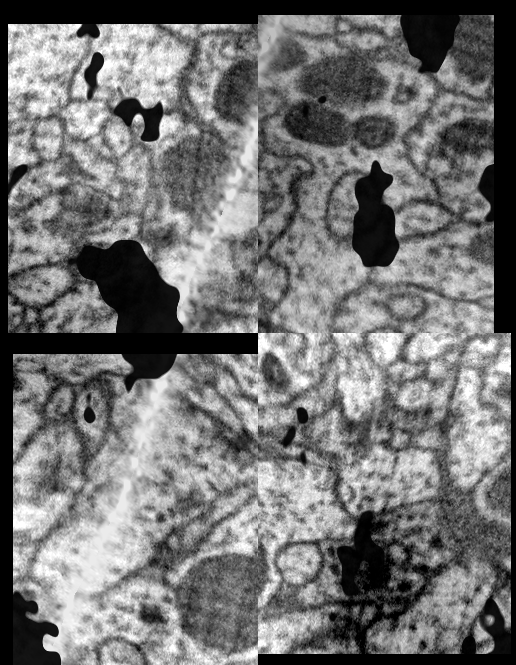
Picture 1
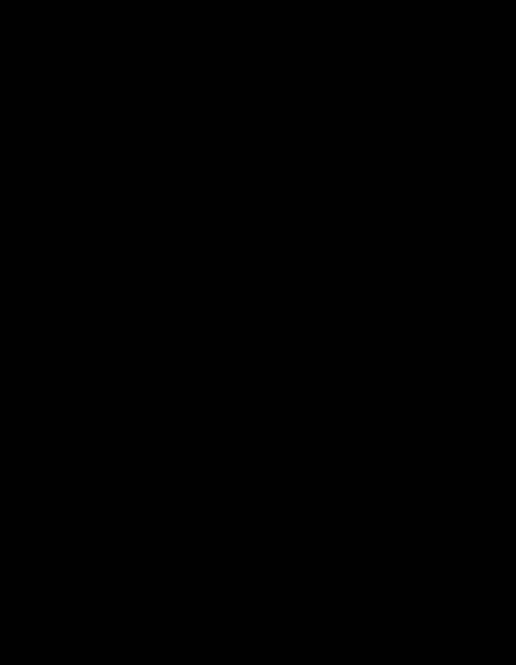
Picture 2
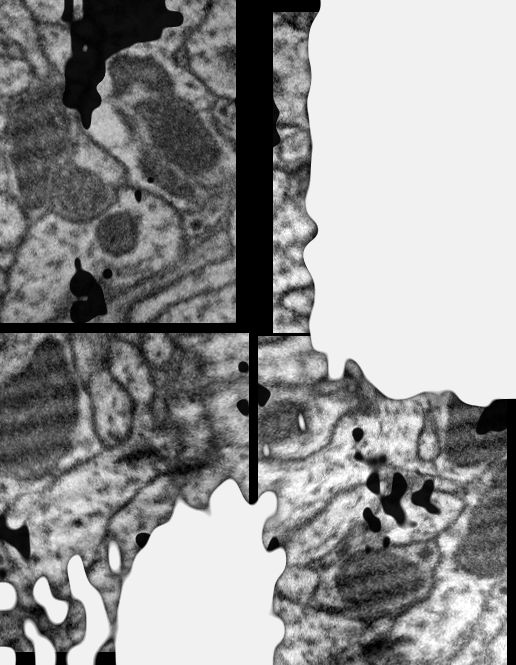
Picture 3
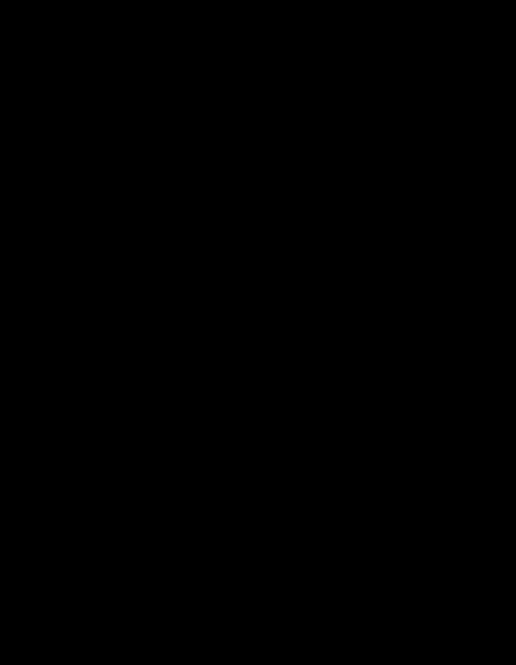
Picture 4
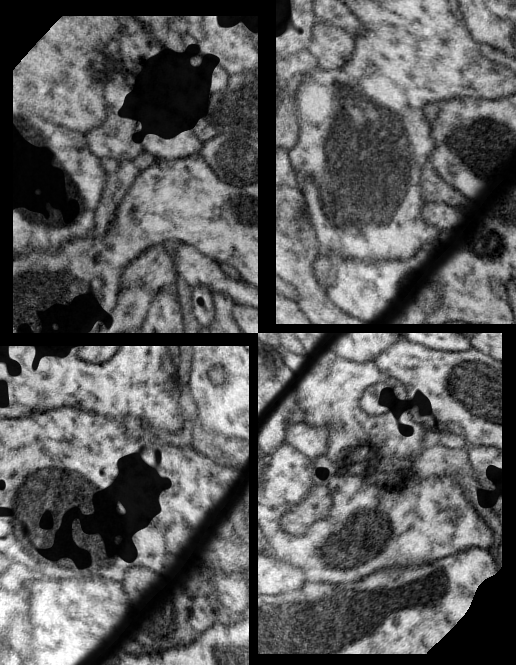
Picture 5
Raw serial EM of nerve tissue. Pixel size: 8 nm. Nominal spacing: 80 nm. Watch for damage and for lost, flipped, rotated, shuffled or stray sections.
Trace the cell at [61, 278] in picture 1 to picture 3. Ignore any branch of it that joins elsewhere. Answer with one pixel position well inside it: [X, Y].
[2, 222]

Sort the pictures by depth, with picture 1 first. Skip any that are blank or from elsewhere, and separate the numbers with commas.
1, 5, 3

